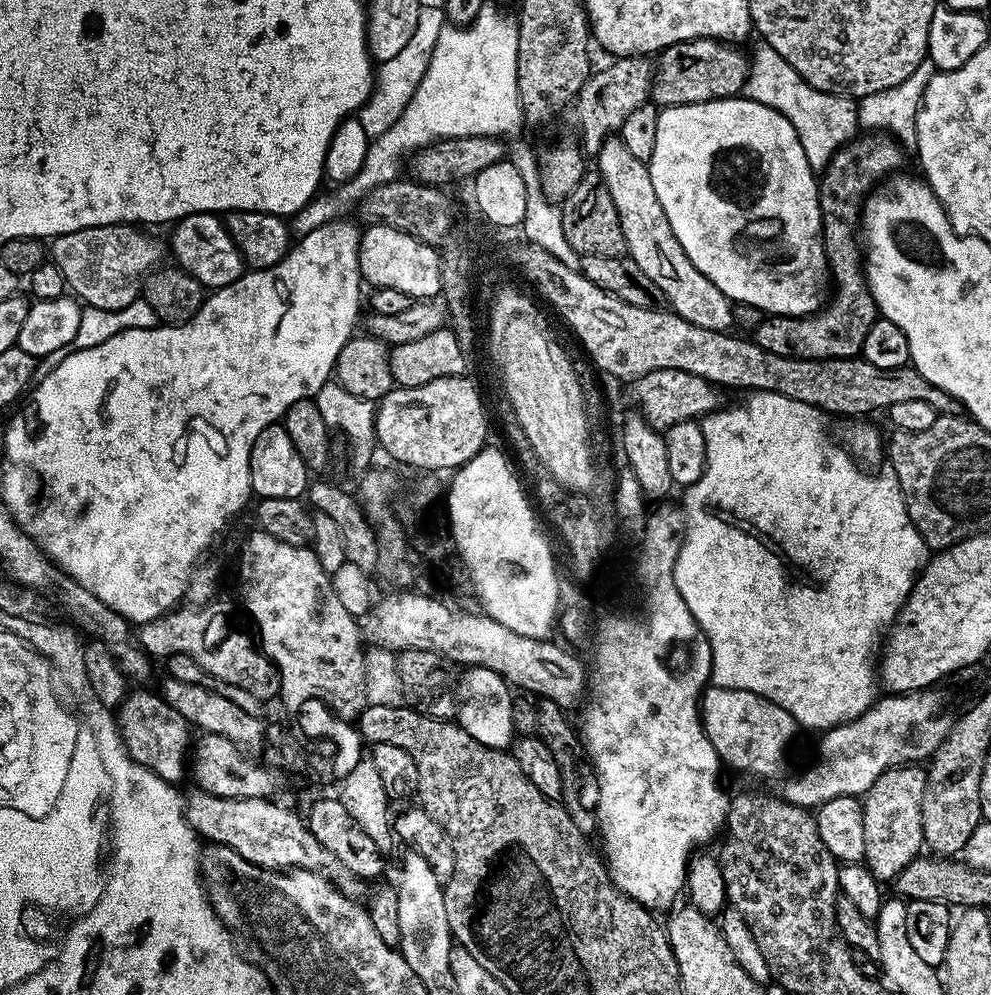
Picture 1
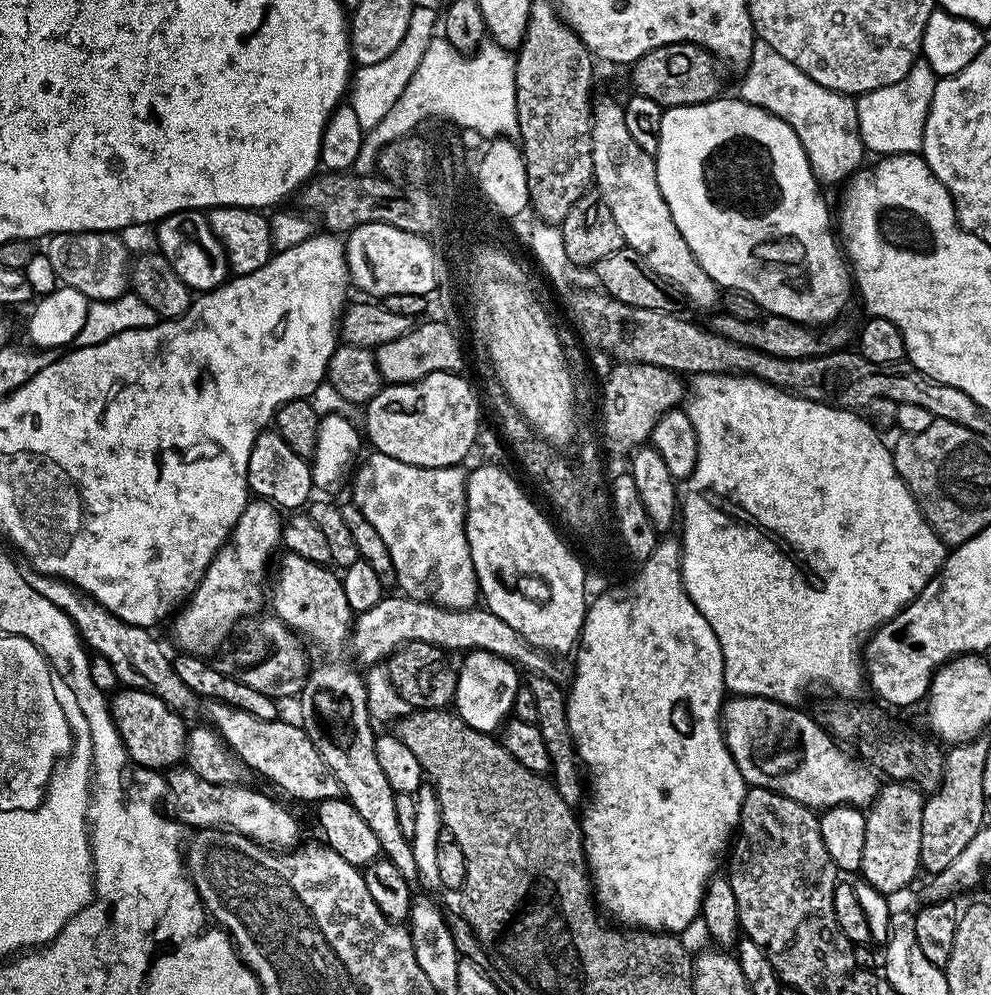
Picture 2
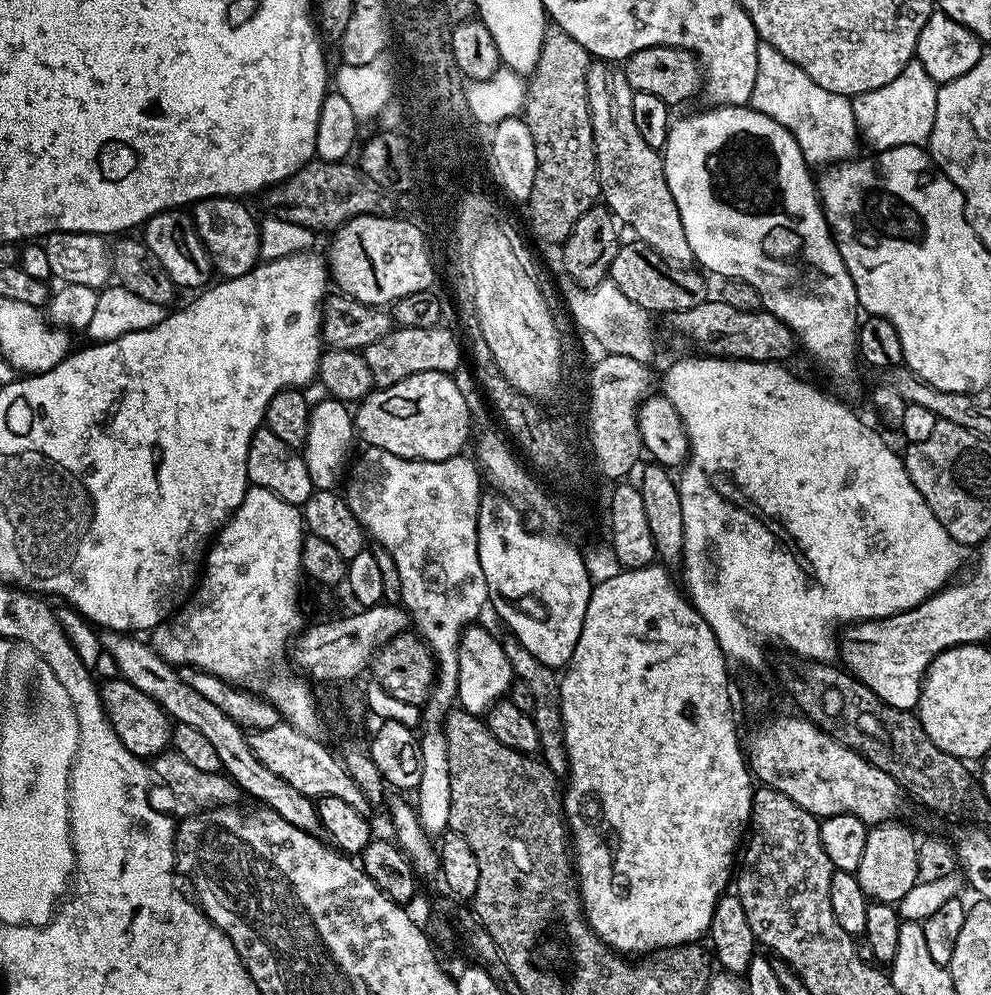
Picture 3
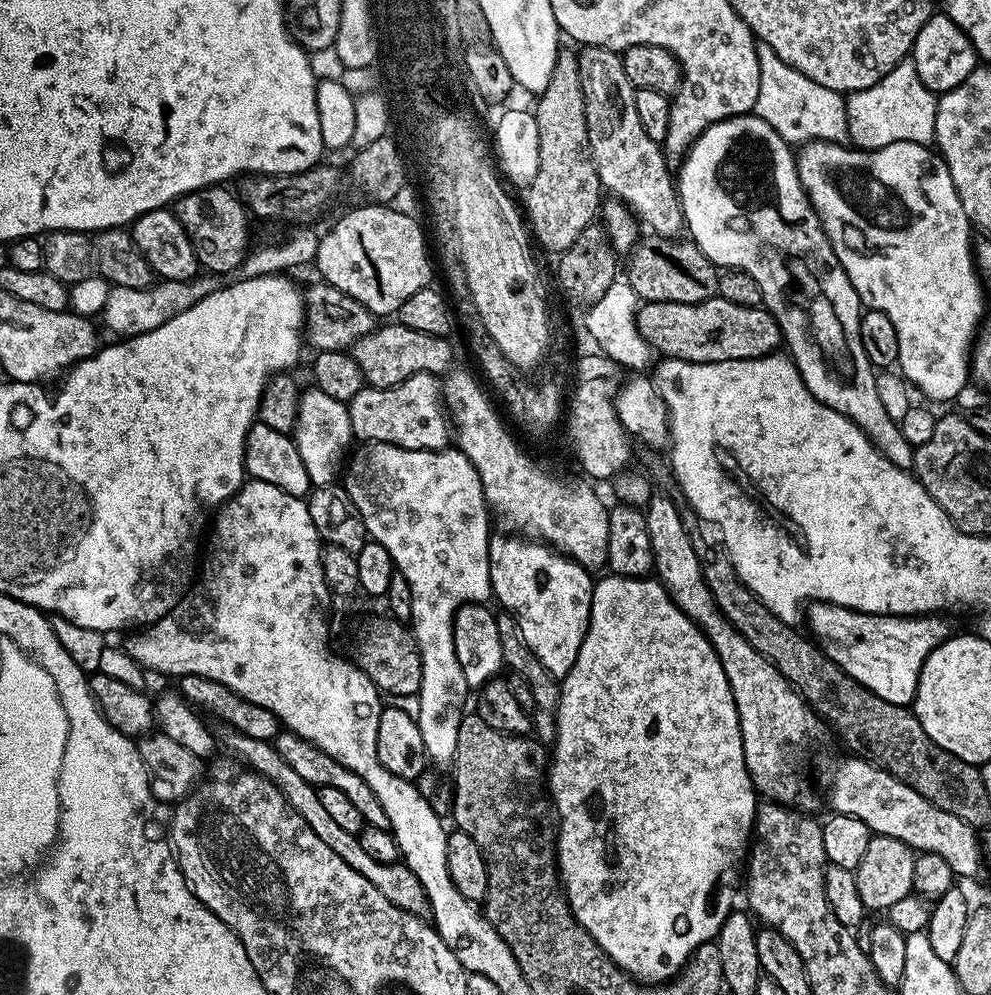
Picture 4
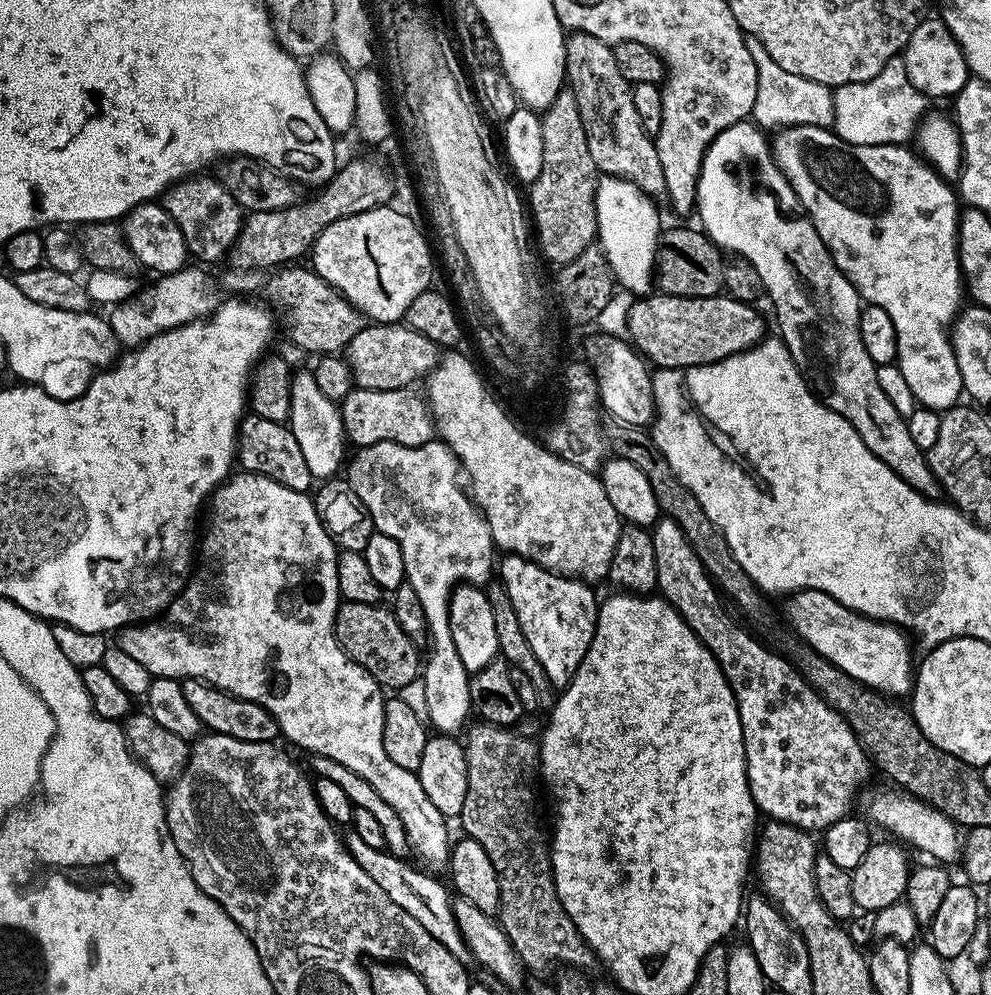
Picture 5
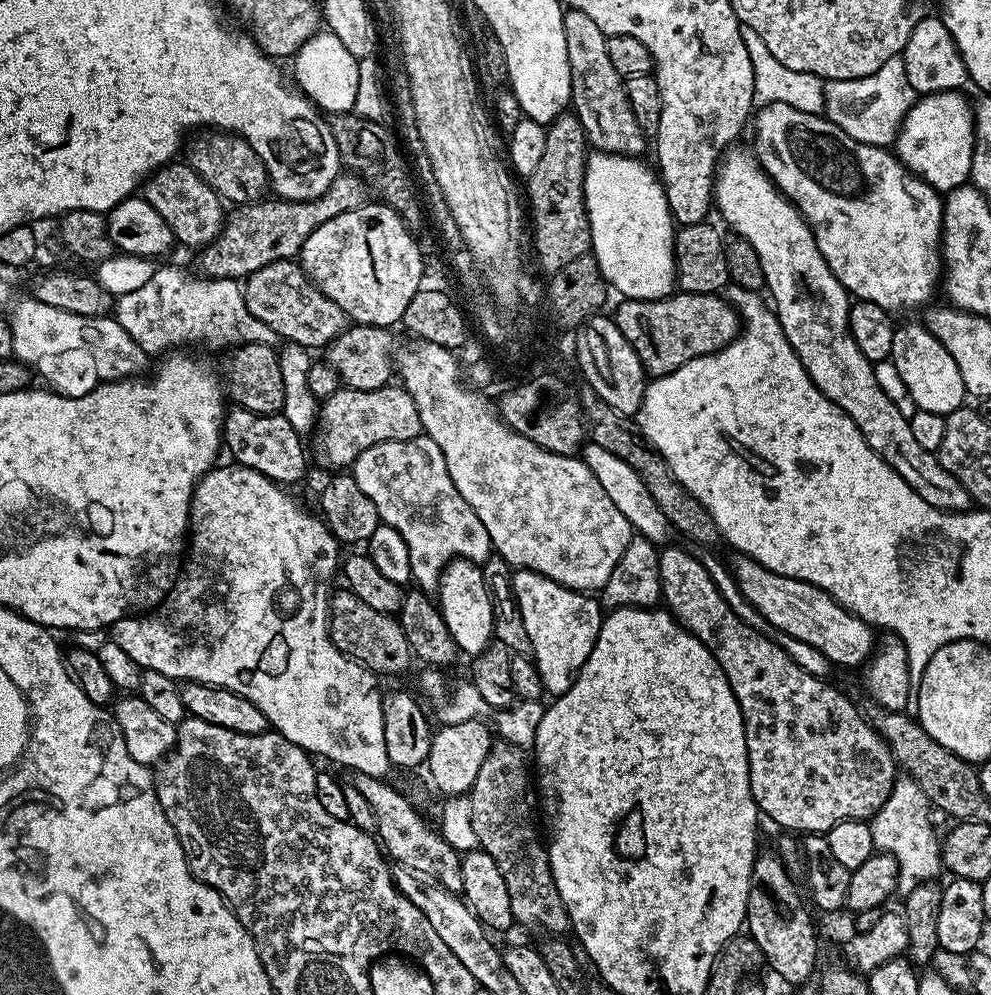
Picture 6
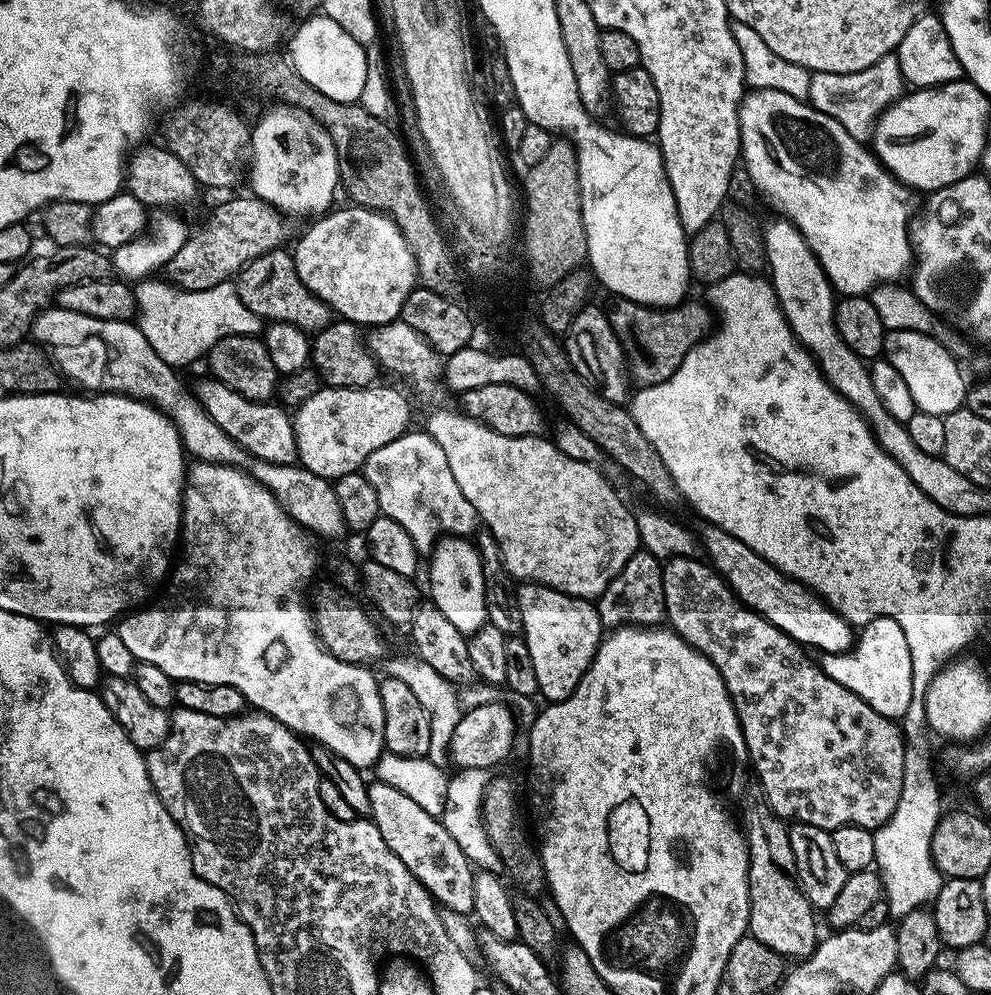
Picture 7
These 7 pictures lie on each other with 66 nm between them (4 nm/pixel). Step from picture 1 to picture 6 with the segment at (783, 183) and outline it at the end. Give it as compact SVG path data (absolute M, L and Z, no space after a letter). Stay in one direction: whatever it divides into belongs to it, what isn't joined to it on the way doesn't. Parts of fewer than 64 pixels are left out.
M740 147L729 148L716 170L714 208L717 213L720 211L721 218L733 228L731 231L735 235L754 246L758 262L762 262L766 292L774 305L776 317L780 320L790 346L794 346L802 366L808 371L808 377L812 379L814 386L818 386L822 395L830 398L830 402L837 404L852 419L854 426L858 426L862 438L866 438L866 446L870 446L870 450L874 450L874 454L878 454L882 462L891 466L904 479L906 486L914 490L914 494L926 498L930 506L943 512L969 511L973 503L962 482L958 482L954 474L950 474L941 466L940 457L935 451L922 447L914 439L914 434L910 434L908 418L902 416L898 407L894 406L885 391L878 386L873 365L866 358L866 354L858 350L858 342L854 342L848 325L850 293L844 289L842 282L838 282L826 258L822 258L822 250L818 250L818 242L814 238L812 227L804 221L800 211L780 193L771 176L764 173L755 151L751 147Z

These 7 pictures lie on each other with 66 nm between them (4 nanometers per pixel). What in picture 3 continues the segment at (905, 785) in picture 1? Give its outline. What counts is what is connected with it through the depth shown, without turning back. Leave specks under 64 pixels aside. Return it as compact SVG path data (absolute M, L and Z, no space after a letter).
M889 822L869 827L866 850L858 862L856 877L869 901L899 905L902 898L918 882L918 836L901 822Z

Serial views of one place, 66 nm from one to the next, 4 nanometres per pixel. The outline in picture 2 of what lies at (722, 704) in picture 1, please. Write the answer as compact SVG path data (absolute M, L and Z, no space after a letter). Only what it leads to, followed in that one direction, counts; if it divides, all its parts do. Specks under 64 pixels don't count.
M733 695L725 699L722 709L724 741L742 774L744 783L754 788L774 790L813 810L836 808L840 804L849 804L852 808L864 810L875 804L876 795L882 787L881 781L876 781L877 773L867 772L858 761L851 760L840 749L843 747L823 723L817 717L815 720L814 717L807 716L802 709L800 706L779 704L777 700L765 696Z

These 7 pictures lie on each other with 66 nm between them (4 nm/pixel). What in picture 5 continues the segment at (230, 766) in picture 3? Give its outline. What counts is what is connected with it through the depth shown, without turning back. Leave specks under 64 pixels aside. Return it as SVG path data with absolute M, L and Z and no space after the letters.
M349 831L347 835L346 843L352 857L358 862L358 866L362 866L362 870L366 870L366 874L370 874L370 878L374 878L374 882L378 882L378 886L382 886L390 902L394 902L394 906L402 906L402 910L406 910L406 914L410 914L410 918L414 918L414 922L422 925L434 939L442 942L442 946L446 946L450 954L467 957L468 946L456 925L456 913L450 900L448 904L448 894L443 886L434 877L419 872L412 864L407 864L407 859L393 856L384 848L366 846L366 842L362 842L362 838L358 838L354 831Z

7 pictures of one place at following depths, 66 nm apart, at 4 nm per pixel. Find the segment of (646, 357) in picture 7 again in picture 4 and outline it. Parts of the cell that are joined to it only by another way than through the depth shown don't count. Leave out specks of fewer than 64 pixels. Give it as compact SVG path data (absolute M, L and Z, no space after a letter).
M721 296L702 302L644 302L636 312L638 333L653 353L670 360L686 362L730 362L753 360L773 355L781 347L780 327L775 318L761 306L734 306Z

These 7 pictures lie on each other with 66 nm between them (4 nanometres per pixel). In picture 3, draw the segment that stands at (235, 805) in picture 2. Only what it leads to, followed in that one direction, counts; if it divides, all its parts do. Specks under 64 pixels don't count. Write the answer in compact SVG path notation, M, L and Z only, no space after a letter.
M165 750L160 755L151 757L150 772L154 777L154 783L149 787L148 801L150 806L154 806L154 810L158 810L163 816L193 816L195 812L203 812L206 808L235 805L236 799L241 799L242 796L240 787L231 776L223 771L198 770L190 766L190 762L186 762L186 758L182 758L182 754L175 750Z

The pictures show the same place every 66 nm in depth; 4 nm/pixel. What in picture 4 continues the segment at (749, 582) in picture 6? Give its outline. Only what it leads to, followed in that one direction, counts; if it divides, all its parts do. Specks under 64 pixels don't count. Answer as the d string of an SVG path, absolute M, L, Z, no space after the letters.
M821 600L809 603L806 608L807 631L838 667L846 670L850 678L866 686L866 690L878 694L878 698L886 698L886 702L905 706L913 703L919 672L927 656L950 636L944 618L940 614L879 616Z

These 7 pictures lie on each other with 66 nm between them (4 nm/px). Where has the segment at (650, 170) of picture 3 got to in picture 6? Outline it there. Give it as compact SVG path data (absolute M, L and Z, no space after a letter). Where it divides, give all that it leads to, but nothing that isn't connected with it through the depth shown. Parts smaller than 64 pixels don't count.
M573 8L564 13L564 33L572 83L570 108L582 122L589 145L598 152L639 157L646 134L638 126L638 118L634 118L634 110L624 89L625 77L620 76L610 62L610 54L606 51L608 37L598 30L597 24L586 18L586 14Z

